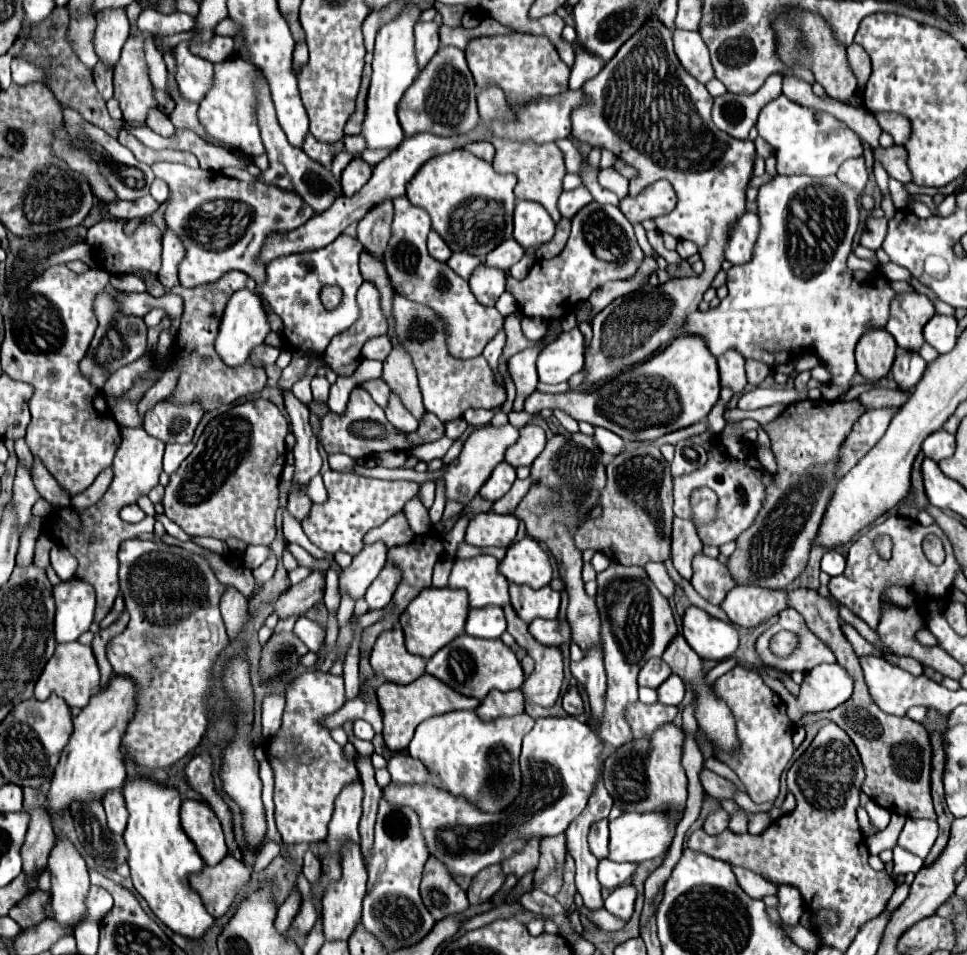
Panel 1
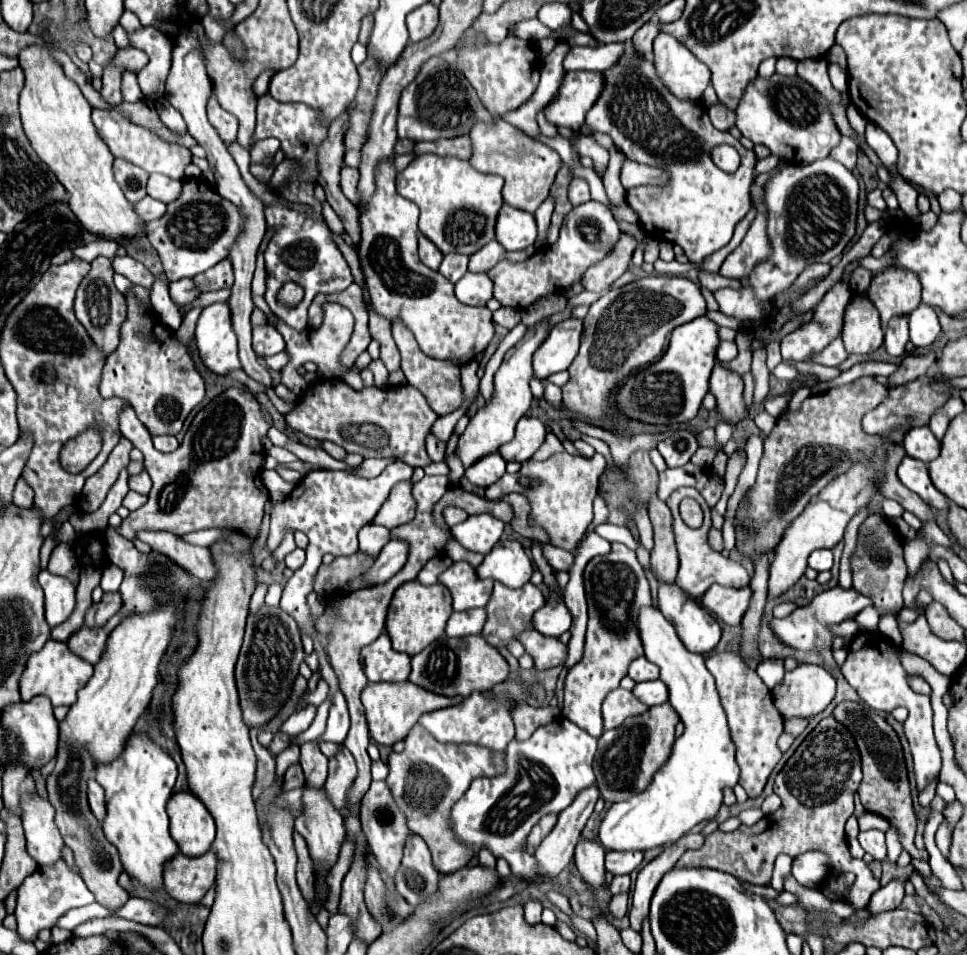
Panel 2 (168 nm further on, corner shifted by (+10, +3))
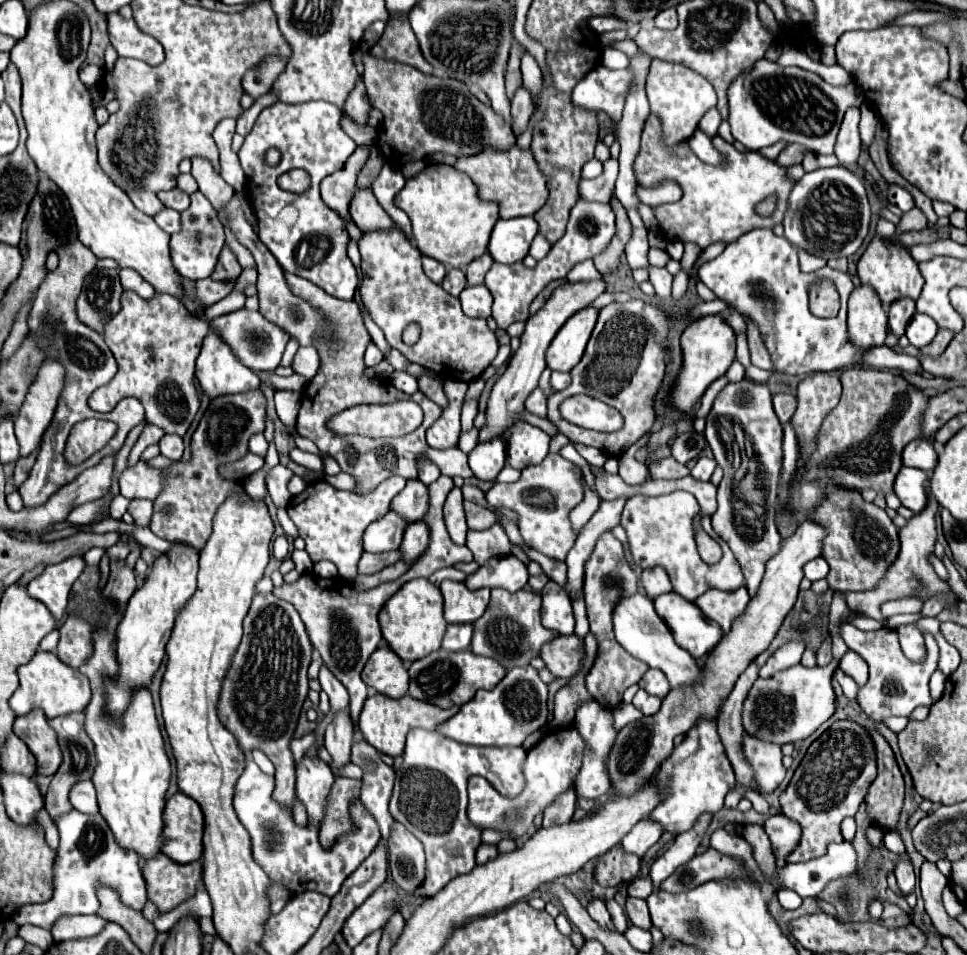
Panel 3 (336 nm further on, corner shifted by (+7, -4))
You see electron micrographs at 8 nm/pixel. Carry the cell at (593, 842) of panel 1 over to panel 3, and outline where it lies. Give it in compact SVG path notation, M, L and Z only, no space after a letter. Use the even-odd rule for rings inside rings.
M606 898L606 906L608 906L608 912L610 912L610 916L612 916L612 922L614 922L614 928L618 928L618 932L626 932L628 930L628 918L626 918L626 914L624 914L624 910L618 906L618 902L612 898L612 900L608 900Z

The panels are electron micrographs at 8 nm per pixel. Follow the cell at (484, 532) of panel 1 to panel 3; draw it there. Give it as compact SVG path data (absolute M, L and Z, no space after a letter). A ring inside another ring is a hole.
M494 524L494 526L490 526L488 530L482 530L482 532L468 530L466 546L472 550L474 560L480 566L484 566L494 556L512 554L512 544L510 544L510 540L508 540L508 536L506 536L506 532L500 524Z

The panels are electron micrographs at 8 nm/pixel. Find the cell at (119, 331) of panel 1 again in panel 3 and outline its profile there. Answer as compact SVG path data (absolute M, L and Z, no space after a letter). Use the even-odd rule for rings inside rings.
M118 268L114 270L92 270L82 286L76 300L76 314L80 322L102 334L106 320L110 320L120 308L122 294Z

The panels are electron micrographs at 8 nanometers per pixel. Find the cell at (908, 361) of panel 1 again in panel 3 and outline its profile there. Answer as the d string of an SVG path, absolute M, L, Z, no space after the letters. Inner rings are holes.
M898 298L898 300L894 300L890 304L890 310L888 310L890 330L896 336L904 336L904 328L910 322L910 316L914 316L914 312L916 312L916 308L914 308L914 300L912 298Z

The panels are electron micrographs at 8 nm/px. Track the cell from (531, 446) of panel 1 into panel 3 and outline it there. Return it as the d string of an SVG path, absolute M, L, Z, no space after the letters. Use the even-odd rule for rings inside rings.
M516 422L506 432L506 464L524 470L526 466L540 464L548 454L550 436L528 422Z

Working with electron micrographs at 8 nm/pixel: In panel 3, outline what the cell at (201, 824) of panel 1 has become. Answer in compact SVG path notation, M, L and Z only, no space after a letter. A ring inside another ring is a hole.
M176 792L164 806L162 852L178 864L196 862L202 856L204 816L192 798Z

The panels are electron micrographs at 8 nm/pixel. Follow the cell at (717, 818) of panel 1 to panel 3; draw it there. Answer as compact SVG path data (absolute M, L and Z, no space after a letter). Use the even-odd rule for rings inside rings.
M702 814L698 818L698 822L694 824L694 828L678 834L676 840L672 842L672 846L654 860L654 864L650 866L650 878L654 880L654 888L658 888L660 882L666 880L680 864L686 864L688 860L692 860L696 856L696 850L706 834L710 820L712 820L710 814Z

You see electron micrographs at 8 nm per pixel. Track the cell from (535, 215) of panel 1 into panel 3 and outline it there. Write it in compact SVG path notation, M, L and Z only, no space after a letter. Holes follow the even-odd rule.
M532 216L498 220L488 242L488 252L494 258L494 262L500 264L520 262L528 254L536 234L538 224Z

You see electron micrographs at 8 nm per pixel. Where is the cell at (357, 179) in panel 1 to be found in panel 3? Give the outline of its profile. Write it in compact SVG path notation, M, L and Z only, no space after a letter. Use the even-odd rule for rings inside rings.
M356 190L350 202L350 218L362 232L390 230L392 226L396 226L392 218L384 212L384 208L378 204L372 190Z

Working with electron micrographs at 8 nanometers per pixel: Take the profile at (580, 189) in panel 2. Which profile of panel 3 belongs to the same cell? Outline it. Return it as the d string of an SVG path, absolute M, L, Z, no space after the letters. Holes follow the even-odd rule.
M610 158L604 162L604 172L592 180L580 180L580 196L586 200L608 202L614 192L614 182L618 176L618 160Z

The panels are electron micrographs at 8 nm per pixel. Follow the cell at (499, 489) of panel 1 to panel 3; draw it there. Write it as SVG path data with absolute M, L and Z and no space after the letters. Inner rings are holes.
M494 436L488 442L478 442L468 454L470 468L480 480L496 480L498 472L504 468L506 442L502 436Z

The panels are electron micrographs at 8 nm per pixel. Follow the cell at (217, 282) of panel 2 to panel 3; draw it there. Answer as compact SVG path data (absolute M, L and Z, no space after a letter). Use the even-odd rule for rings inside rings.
M224 246L218 256L218 264L212 272L212 278L214 280L230 280L230 278L238 278L240 272L242 272L242 268L240 268L234 252L228 246Z

